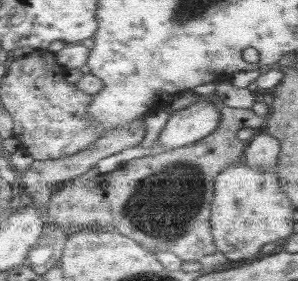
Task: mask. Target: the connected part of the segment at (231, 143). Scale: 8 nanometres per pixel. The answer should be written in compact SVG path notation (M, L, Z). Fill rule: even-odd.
M222 106L219 125L205 138L181 148L147 155L129 161L117 170L107 174L98 174L89 180L78 178L66 181L54 189L49 202L49 224L57 224L65 230L66 236L86 227L103 232L119 232L134 242L149 248L151 252L163 250L173 252L181 261L199 261L203 256L217 250L210 232L210 209L214 198L214 182L219 173L243 159L248 141L237 137L243 128L259 128L266 118L257 116L249 108Z

